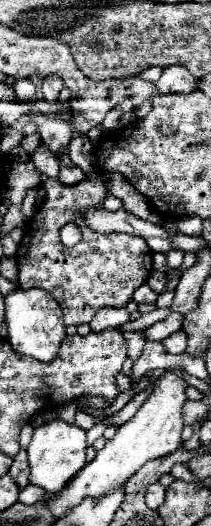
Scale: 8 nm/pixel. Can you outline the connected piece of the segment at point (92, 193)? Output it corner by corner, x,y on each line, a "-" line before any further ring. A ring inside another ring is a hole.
93,174
77,185
63,185
57,179
43,183
45,201
25,225
25,235
17,251
19,287
39,287
49,291
63,309
65,325
89,323
101,307
125,307
133,297
133,291
147,281
153,271
153,251
141,237
133,235
97,235
77,211
85,207
101,207
107,197
107,187
-
75,221
83,233
83,239
67,249
59,239
59,229
65,223

